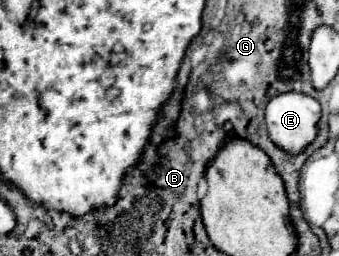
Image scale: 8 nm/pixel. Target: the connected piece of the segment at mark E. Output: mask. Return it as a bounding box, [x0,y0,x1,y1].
[265,92,321,154]

